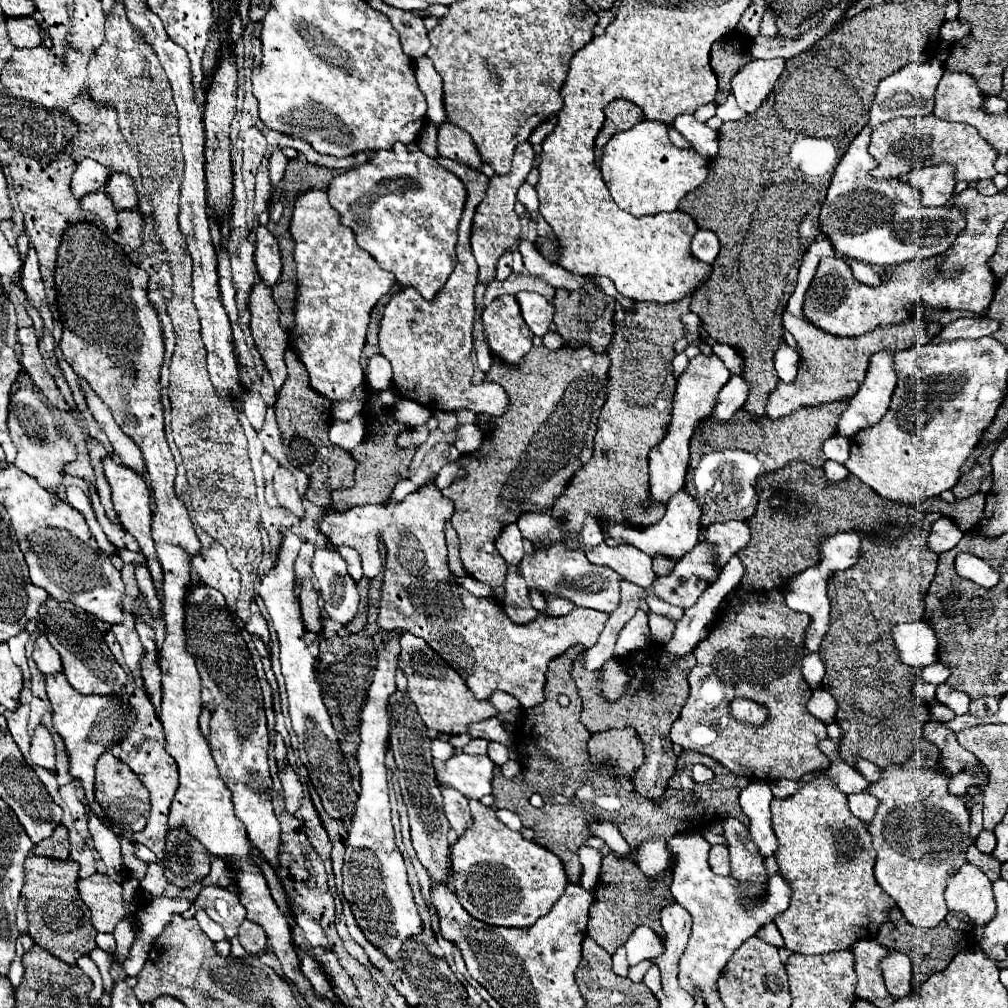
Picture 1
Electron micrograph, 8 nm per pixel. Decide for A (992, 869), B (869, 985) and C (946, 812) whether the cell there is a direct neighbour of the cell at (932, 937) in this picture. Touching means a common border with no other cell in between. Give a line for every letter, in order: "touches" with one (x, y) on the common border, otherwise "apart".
A: apart
B: touches (881, 944)
C: touches (903, 914)

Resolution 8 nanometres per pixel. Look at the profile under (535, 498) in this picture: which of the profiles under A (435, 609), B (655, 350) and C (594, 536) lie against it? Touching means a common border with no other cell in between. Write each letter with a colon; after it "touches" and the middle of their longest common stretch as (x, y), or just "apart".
A: touches (451, 502)
B: touches (595, 433)
C: apart

